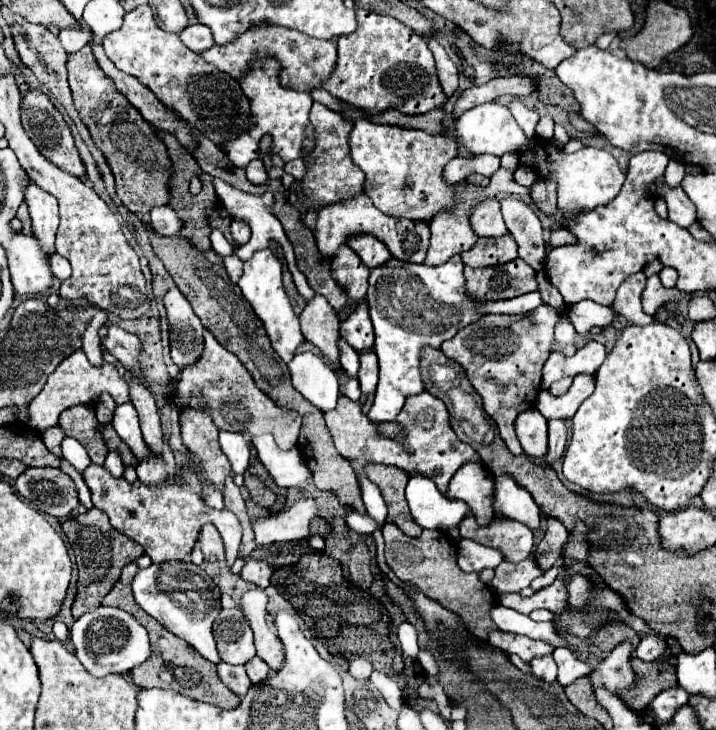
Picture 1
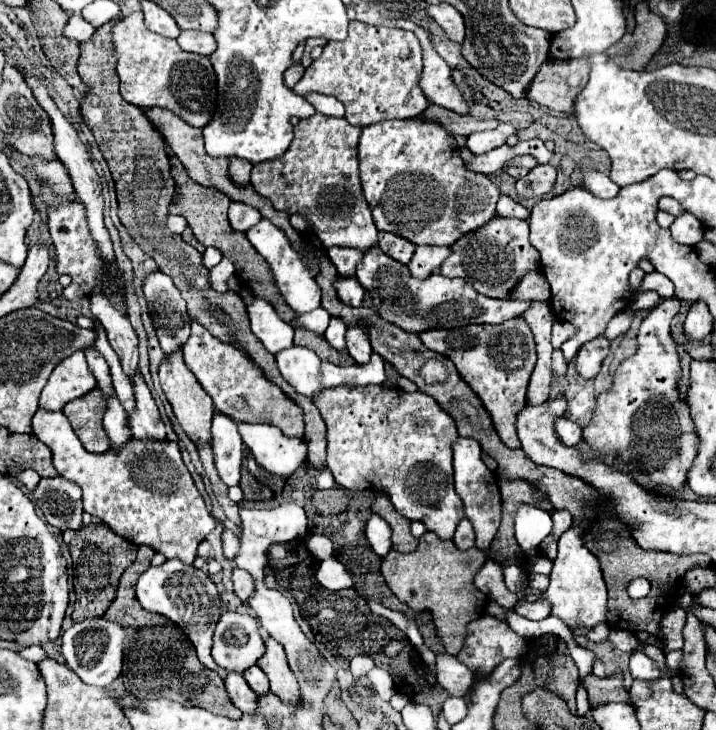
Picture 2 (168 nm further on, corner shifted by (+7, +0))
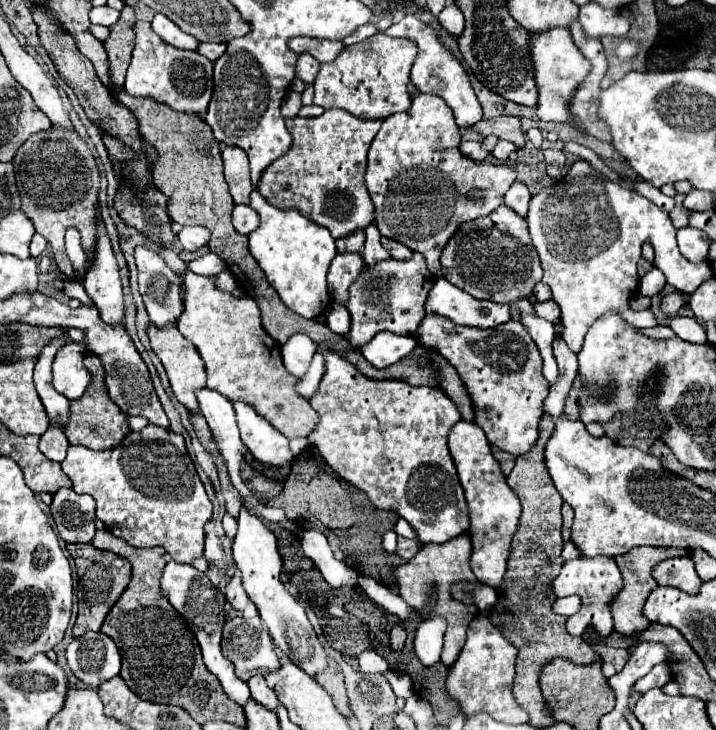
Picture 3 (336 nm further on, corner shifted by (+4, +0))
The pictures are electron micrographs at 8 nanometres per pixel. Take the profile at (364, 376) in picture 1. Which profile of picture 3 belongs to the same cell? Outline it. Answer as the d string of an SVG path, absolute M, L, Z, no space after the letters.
M419 252L409 260L383 260L375 266L365 266L363 274L359 274L357 282L351 286L351 298L347 302L347 310L351 314L351 330L347 336L349 344L355 350L361 350L381 330L415 336L421 320L425 318L423 304L433 284L435 276L427 270L423 254Z

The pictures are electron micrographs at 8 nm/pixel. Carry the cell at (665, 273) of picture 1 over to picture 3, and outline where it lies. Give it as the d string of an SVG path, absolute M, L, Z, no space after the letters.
M653 266L653 270L649 270L649 272L641 278L641 282L639 282L639 294L641 294L641 296L647 296L647 298L653 298L653 296L657 296L657 294L665 288L665 284L667 284L667 282L665 282L663 272Z

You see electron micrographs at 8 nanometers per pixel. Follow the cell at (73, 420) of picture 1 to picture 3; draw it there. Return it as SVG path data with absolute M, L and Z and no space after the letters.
M99 368L99 370L95 370L91 386L85 390L85 394L79 400L71 402L71 416L69 416L69 424L65 428L69 444L81 444L91 450L111 450L127 436L127 432L129 432L129 428L125 424L125 414L109 398L107 386L105 386L105 372L103 372L103 368Z

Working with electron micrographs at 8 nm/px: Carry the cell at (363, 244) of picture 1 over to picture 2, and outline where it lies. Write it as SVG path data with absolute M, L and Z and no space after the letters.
M314 114L294 126L294 140L280 158L252 168L252 188L268 198L276 210L304 214L324 248L348 246L364 252L378 244L378 230L358 176L360 130L362 126L352 126L346 118Z

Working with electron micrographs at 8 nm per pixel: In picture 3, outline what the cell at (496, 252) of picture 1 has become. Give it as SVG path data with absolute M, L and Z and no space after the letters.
M499 206L493 214L463 224L443 248L441 268L443 276L451 284L465 290L473 298L499 304L507 300L531 298L535 284L543 276L539 256L531 246L525 218L517 216L507 206Z

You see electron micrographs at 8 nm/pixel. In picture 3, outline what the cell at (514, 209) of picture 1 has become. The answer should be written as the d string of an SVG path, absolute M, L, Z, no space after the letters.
M515 182L515 184L507 190L507 194L505 194L505 204L507 204L511 210L515 210L519 216L523 216L523 218L527 216L529 200L531 200L531 194L529 194L527 186L521 184L521 182Z

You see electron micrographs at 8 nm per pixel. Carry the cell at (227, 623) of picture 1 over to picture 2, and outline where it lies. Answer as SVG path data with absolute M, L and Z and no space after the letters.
M224 612L212 646L214 660L228 672L244 672L264 656L264 640L258 632L258 622L254 616Z

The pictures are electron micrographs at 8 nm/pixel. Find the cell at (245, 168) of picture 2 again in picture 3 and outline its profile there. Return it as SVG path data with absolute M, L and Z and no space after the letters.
M225 146L223 166L225 166L225 180L229 184L235 204L249 204L249 194L253 190L253 184L249 178L247 154L241 148Z

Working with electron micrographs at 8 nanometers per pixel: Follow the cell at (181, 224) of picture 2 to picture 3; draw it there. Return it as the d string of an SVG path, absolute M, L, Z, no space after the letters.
M181 226L179 230L179 242L185 250L197 250L201 246L207 246L209 242L209 230L203 226Z

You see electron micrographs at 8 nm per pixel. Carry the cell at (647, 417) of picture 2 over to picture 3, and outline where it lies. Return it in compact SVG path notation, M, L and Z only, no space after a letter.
M675 292L675 294L667 294L667 296L663 296L663 300L661 300L661 312L665 314L665 316L677 316L679 314L679 310L681 310L681 306L685 304L685 300L687 300L687 296L685 294L679 294L679 292Z

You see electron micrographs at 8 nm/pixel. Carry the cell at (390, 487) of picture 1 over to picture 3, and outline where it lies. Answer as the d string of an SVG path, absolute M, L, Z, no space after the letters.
M397 538L397 554L405 560L411 560L419 552L421 544L417 540L407 540L407 538Z

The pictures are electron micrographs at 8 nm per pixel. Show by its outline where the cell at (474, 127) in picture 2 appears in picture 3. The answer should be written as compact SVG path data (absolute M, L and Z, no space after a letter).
M497 116L497 118L491 118L491 120L481 120L481 122L473 124L471 128L477 134L481 134L483 138L493 134L501 140L513 142L517 148L521 148L525 144L525 132L521 128L519 118L515 118L515 116Z

